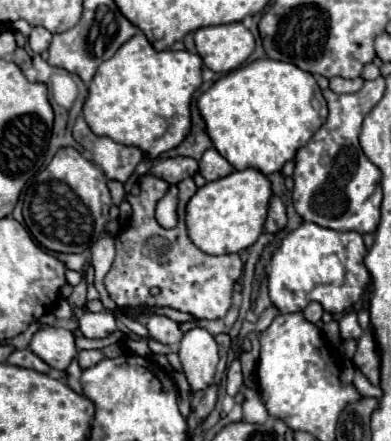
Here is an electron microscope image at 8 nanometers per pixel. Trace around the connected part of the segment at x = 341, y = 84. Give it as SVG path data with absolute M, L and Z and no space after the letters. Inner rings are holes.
M332 77L330 79L330 89L334 93L356 93L362 87L364 79L356 77L356 79L342 79L342 77Z

